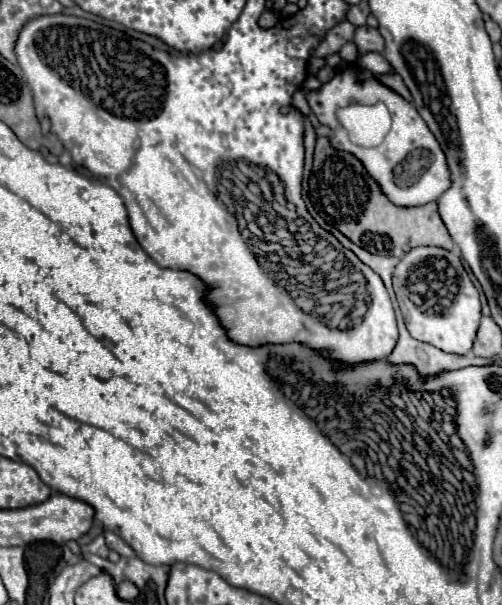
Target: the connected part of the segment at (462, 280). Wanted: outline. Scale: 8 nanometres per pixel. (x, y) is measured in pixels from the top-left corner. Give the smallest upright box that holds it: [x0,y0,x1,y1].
[392,246,482,356]

